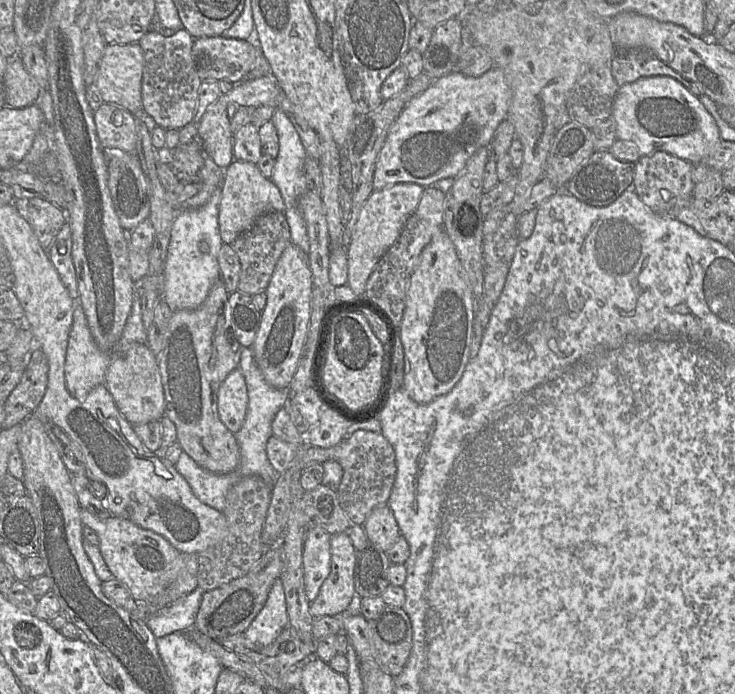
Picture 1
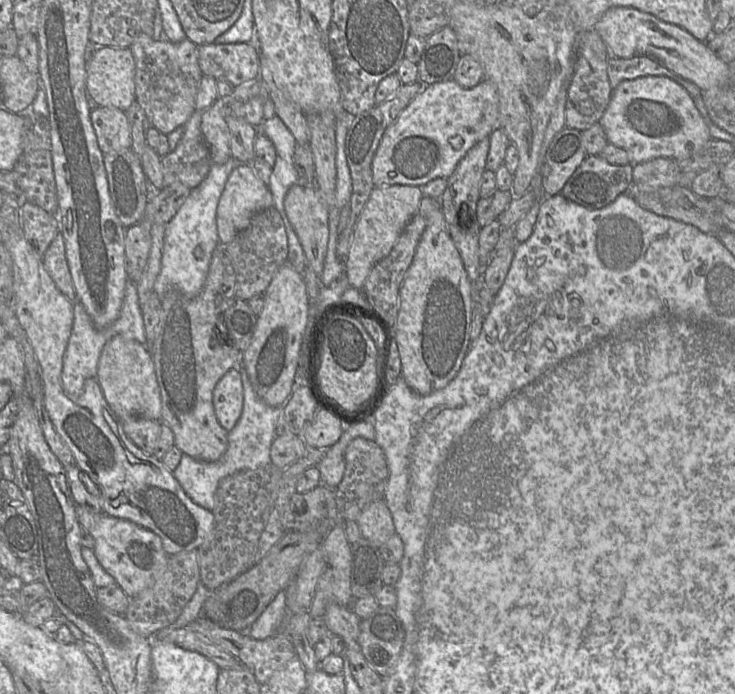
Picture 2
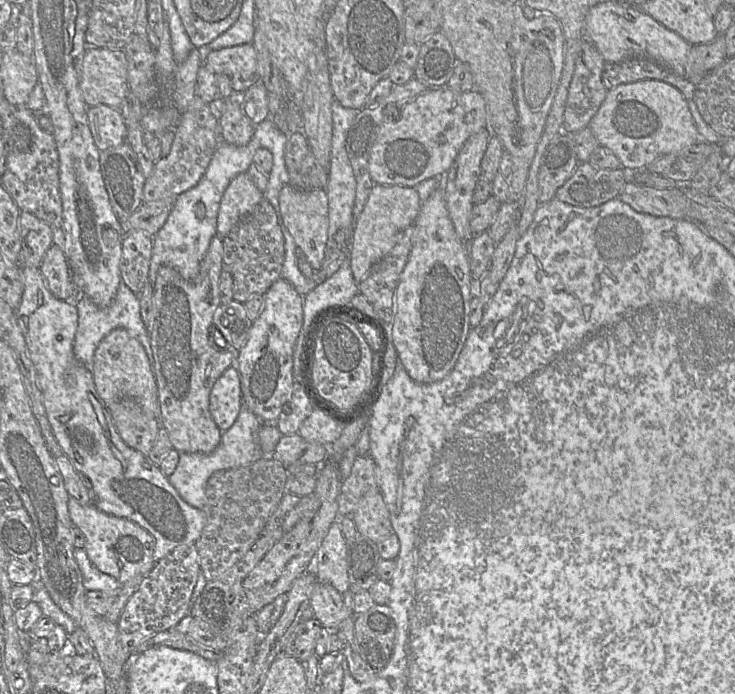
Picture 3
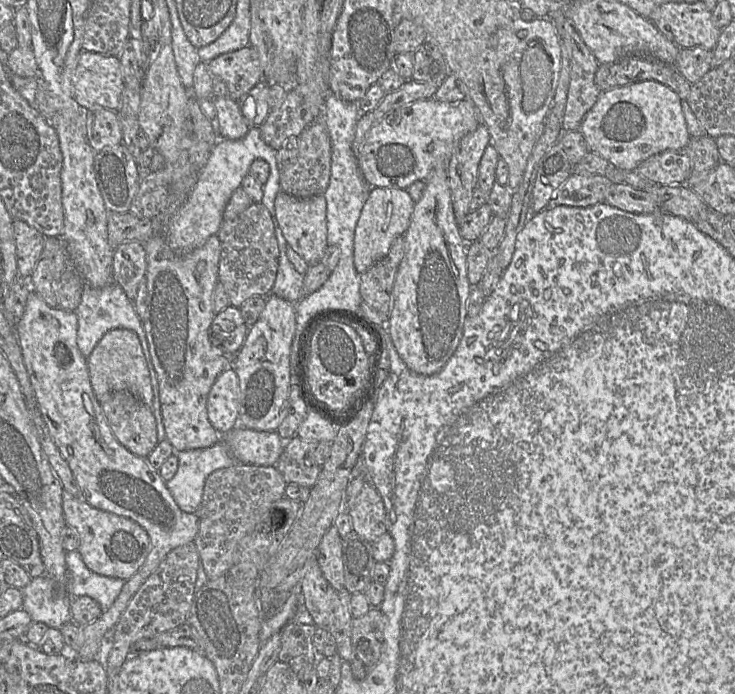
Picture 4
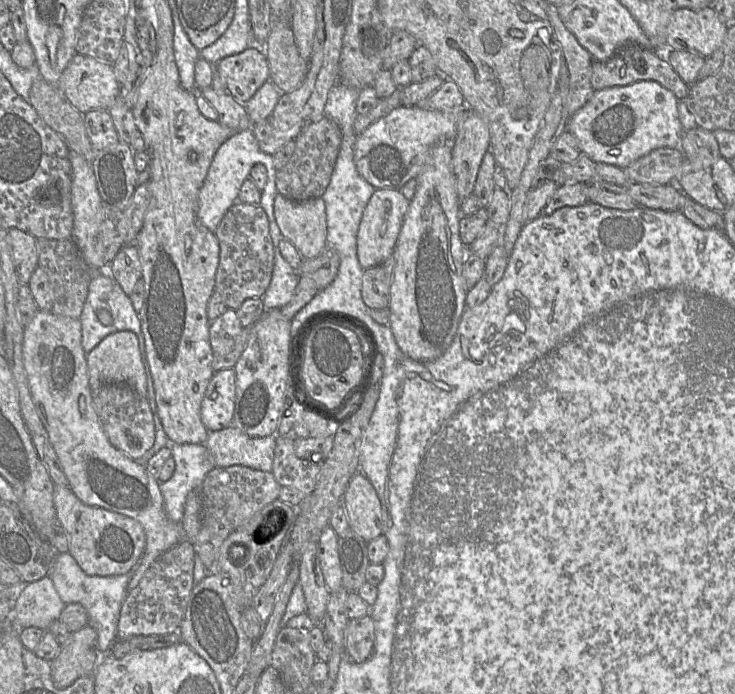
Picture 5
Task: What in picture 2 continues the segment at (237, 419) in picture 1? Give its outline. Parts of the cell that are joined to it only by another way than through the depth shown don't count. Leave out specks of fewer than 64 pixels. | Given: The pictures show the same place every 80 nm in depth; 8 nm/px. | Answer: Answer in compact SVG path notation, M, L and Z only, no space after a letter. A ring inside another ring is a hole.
M228 370L213 390L213 407L219 424L229 432L237 423L243 408L243 386L240 373Z

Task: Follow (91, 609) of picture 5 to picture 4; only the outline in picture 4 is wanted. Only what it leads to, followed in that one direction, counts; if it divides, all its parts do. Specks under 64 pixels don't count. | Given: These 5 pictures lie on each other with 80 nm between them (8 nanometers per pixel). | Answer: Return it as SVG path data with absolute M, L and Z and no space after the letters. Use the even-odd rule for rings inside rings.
M66 552L66 592L71 598L88 596L95 600L102 612L107 611L119 595L125 580L96 574L84 564L80 553Z

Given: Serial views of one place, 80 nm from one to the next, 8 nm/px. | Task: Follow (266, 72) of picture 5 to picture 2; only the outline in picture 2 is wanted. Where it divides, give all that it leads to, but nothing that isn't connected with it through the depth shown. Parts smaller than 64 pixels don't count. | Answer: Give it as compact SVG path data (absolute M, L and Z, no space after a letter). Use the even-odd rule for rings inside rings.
M211 43L198 46L198 64L203 75L224 80L233 87L259 78L259 54L251 43Z

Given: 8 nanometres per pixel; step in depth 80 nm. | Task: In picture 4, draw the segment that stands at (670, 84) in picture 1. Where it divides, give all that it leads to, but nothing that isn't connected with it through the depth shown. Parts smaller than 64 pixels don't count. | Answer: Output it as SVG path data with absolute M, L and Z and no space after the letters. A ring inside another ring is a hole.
M655 80L613 88L600 94L585 115L579 131L590 152L599 154L616 168L633 171L655 154L687 147L691 136L681 104L675 91Z

